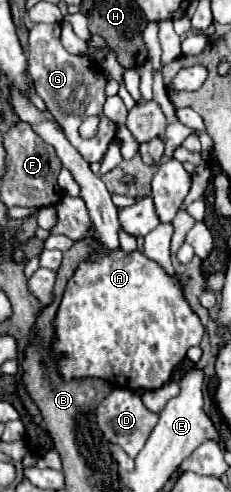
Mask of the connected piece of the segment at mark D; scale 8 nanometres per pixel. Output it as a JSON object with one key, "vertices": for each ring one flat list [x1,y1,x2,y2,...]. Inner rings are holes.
{"vertices":[[116,388,116,390,112,390,112,394,110,394,108,398,104,398,104,402,96,408,96,422,98,422,100,430,104,432,104,436,106,436,110,442,116,442,118,446,122,446,124,452,126,452,130,458,134,458,134,456,142,450,144,442,148,440,148,434,154,430,154,426,156,426,156,422,158,422,158,414,150,412,150,410,144,406,144,402,142,402,142,398,140,398,138,392,130,392,130,390,126,390,126,388]]}

